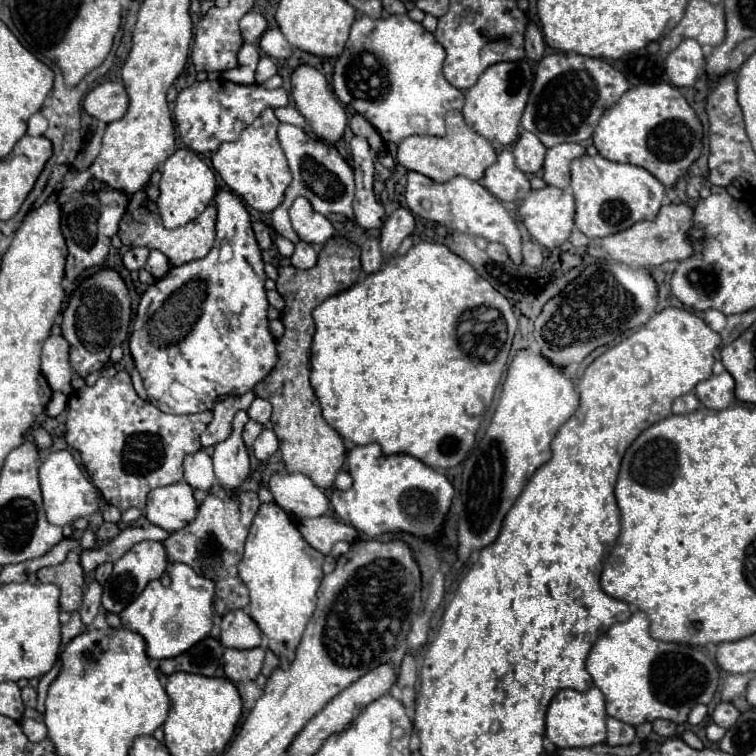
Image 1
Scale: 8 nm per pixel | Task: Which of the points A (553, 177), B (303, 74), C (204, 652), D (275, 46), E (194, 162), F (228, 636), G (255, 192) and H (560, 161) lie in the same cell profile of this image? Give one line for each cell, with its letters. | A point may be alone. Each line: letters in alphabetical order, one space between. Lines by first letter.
A H
B
C
D
E
F
G

